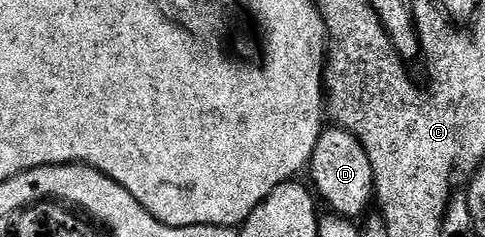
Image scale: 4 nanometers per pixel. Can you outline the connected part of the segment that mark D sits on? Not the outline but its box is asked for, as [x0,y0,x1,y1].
[309,125,375,220]

